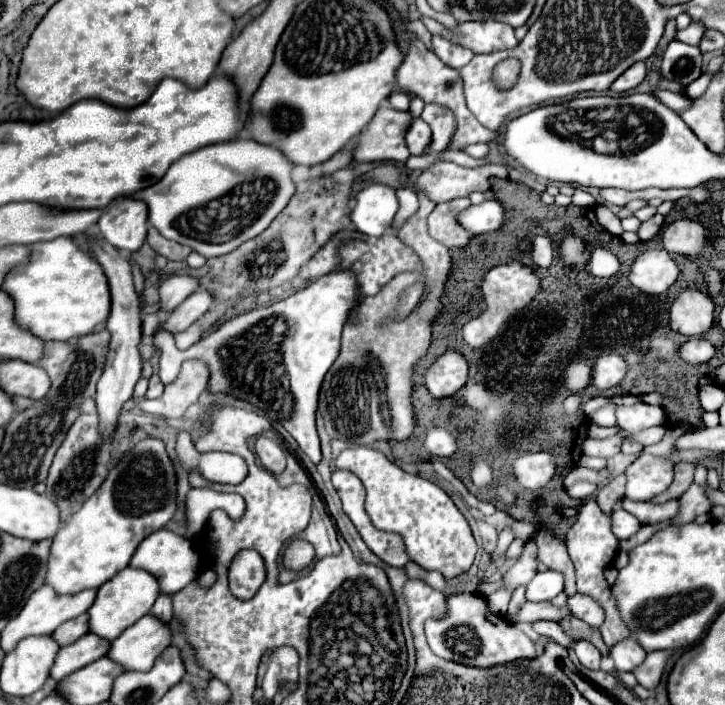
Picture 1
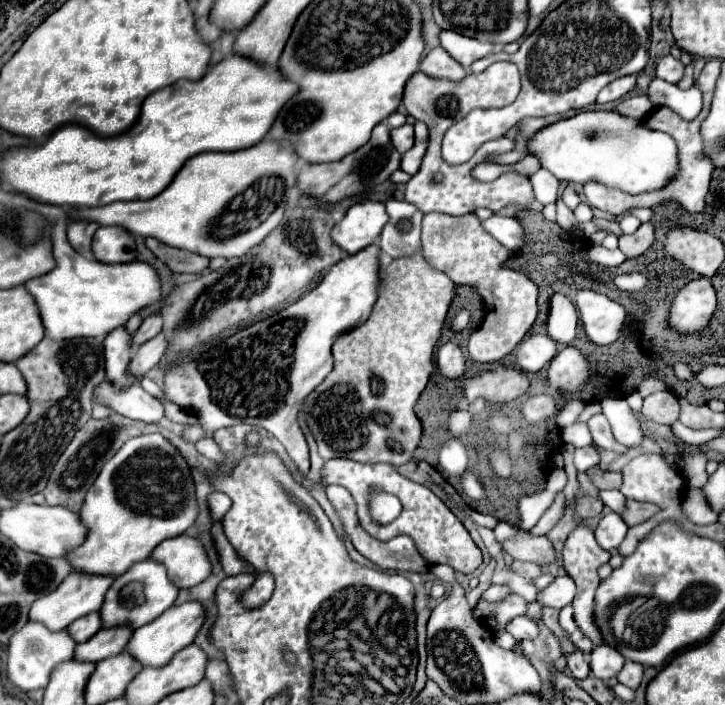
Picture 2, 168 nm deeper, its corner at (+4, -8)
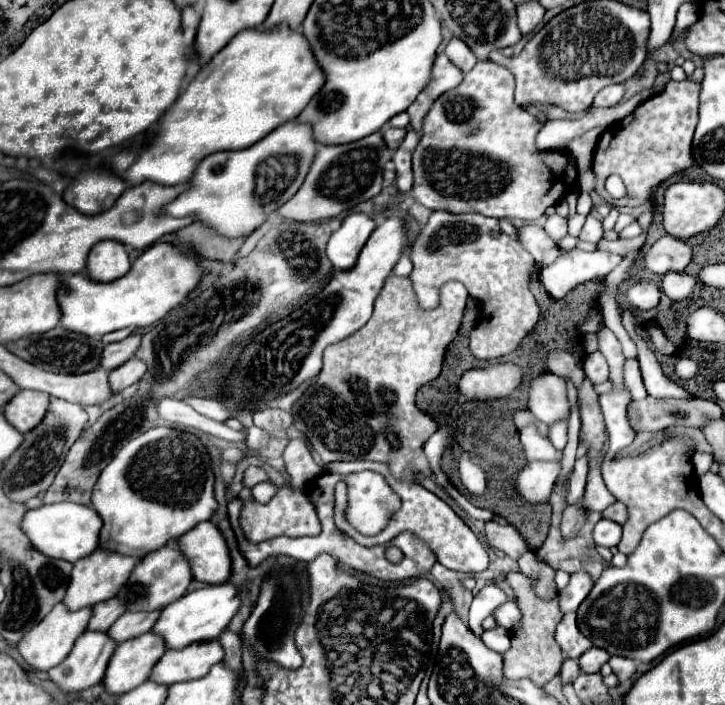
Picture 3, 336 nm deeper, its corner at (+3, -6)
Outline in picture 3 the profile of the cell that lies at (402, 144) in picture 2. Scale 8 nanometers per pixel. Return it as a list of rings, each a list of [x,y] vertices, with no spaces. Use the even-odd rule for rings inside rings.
[[[387,127],[385,131],[383,131],[383,139],[385,139],[385,145],[389,147],[389,149],[397,149],[399,145],[401,145],[401,139],[405,137],[405,129],[391,129],[391,127]]]

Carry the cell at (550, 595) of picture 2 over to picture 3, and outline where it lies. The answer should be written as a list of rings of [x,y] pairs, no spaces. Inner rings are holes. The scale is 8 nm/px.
[[[579,571],[571,575],[569,585],[559,591],[561,595],[561,611],[577,611],[577,607],[581,605],[581,601],[589,595],[593,587],[593,577],[587,571]]]

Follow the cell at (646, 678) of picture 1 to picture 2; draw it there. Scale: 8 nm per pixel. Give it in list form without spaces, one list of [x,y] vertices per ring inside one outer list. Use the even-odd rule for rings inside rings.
[[[626,661],[624,669],[618,673],[618,681],[628,685],[630,689],[638,689],[640,681],[642,681],[642,675],[644,675],[644,667],[640,663],[634,663],[634,661]]]

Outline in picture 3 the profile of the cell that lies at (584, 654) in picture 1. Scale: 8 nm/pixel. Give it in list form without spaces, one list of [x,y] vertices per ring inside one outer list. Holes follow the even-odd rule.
[[[567,659],[559,671],[559,677],[561,677],[561,685],[567,685],[567,683],[573,683],[577,679],[577,675],[581,673],[579,669],[579,663],[575,659]]]

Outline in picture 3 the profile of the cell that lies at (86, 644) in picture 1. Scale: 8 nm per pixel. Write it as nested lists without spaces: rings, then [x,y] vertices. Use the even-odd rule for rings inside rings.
[[[155,609],[155,611],[127,611],[125,615],[121,615],[121,619],[117,619],[117,623],[113,623],[113,627],[107,633],[117,643],[139,637],[139,635],[153,629],[159,615],[161,615],[161,609]]]

